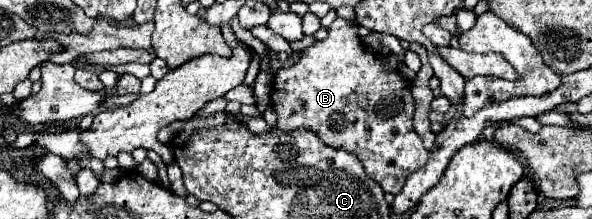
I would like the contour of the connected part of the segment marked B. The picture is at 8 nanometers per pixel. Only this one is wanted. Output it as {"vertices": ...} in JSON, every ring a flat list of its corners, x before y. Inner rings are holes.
{"vertices":[[336,17,336,21,328,27,328,37,324,41,302,51,300,61,292,67,276,71,272,83,272,109,278,115,276,127,280,131,312,129,326,145,336,145,338,149,356,153,368,177,372,177,386,193,398,195,408,175,428,161,428,151,412,127,414,97,410,87,412,83,400,77,398,71,388,71,384,67,384,55,380,51,374,53,372,49,364,49,356,21]]}

